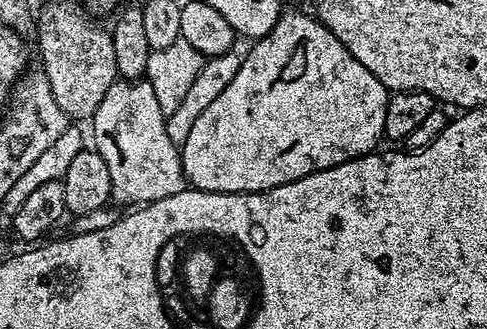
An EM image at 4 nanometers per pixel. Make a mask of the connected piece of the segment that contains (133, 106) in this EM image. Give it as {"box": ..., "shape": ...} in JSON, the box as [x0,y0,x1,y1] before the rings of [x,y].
{"box":[89,80,185,208],"shape":[[[117,80],[105,92],[105,100],[101,100],[101,108],[89,120],[91,134],[95,137],[93,148],[105,160],[109,168],[111,181],[111,202],[116,207],[138,208],[149,202],[165,200],[165,196],[173,196],[185,189],[183,176],[183,155],[176,139],[167,130],[168,119],[163,116],[157,104],[156,93],[151,83],[146,80]]]}

